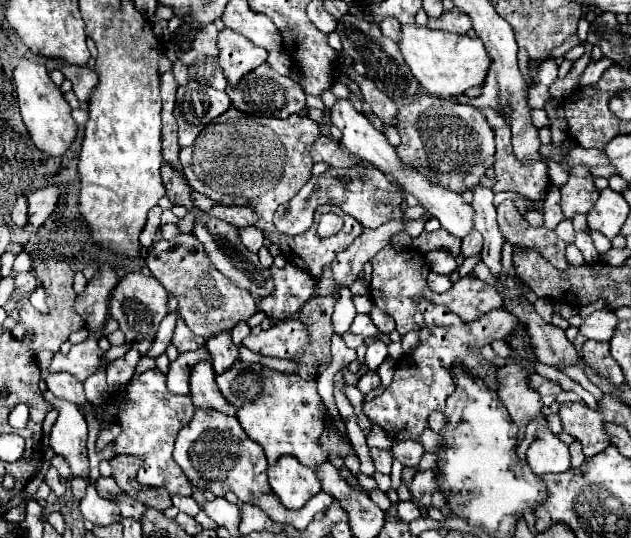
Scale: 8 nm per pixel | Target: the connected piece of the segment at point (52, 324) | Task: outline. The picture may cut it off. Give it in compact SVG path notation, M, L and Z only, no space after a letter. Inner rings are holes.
M35 256L33 270L37 274L37 280L43 284L43 288L47 292L49 314L41 314L30 306L29 301L25 301L19 309L19 321L23 323L27 332L34 332L31 348L33 348L35 354L39 354L41 350L59 352L59 346L69 338L71 332L77 332L77 330L85 328L85 318L81 314L77 314L75 308L73 308L76 299L73 290L73 274L75 272L71 270L71 266L67 262L59 262L55 258L41 258L41 256ZM59 332L61 332L61 336L59 336Z

